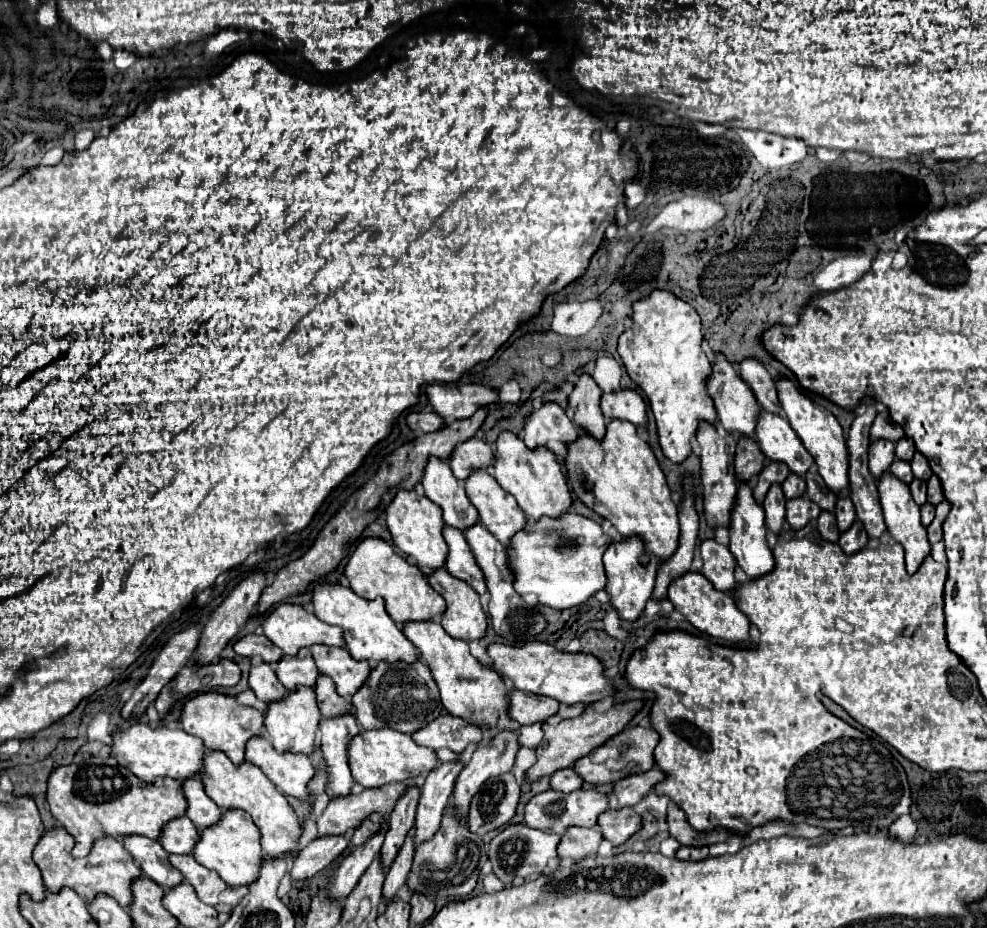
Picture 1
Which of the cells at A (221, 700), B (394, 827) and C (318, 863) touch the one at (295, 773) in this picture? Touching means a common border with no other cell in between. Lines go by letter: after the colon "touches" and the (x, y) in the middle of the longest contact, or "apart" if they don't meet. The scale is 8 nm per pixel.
A: touches (247, 742)
B: apart
C: apart

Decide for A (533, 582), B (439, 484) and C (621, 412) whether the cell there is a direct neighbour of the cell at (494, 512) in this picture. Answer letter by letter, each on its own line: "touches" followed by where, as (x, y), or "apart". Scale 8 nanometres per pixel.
A: touches (515, 533)
B: touches (470, 501)
C: apart

